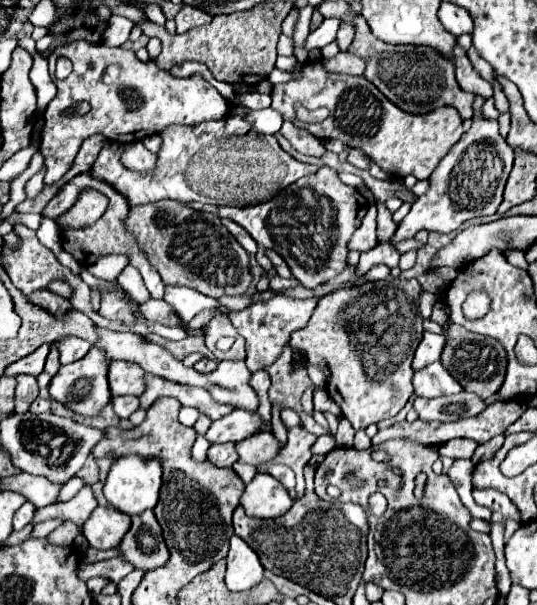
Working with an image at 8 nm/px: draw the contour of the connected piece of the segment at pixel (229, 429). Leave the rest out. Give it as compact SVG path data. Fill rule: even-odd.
M232 410L230 414L214 420L204 436L210 444L238 442L238 440L244 440L246 436L254 434L260 428L262 428L262 420L260 420L258 412Z

